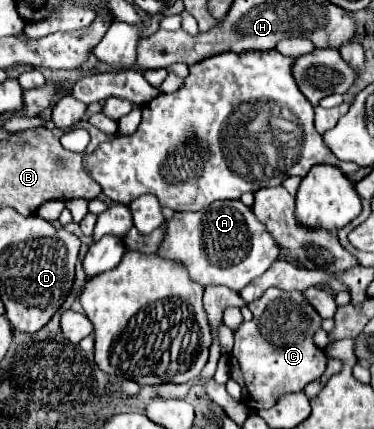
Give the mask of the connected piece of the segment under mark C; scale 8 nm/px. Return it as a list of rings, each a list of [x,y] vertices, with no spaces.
[[[271,287],[249,305],[249,311],[253,313],[253,319],[243,323],[235,333],[235,347],[231,351],[231,379],[237,381],[243,389],[243,403],[253,409],[269,409],[275,405],[275,401],[291,391],[301,391],[307,383],[319,379],[327,365],[327,355],[323,349],[319,349],[313,341],[315,331],[321,329],[321,317],[311,307],[311,303],[303,297],[301,291],[283,291],[277,287]]]

